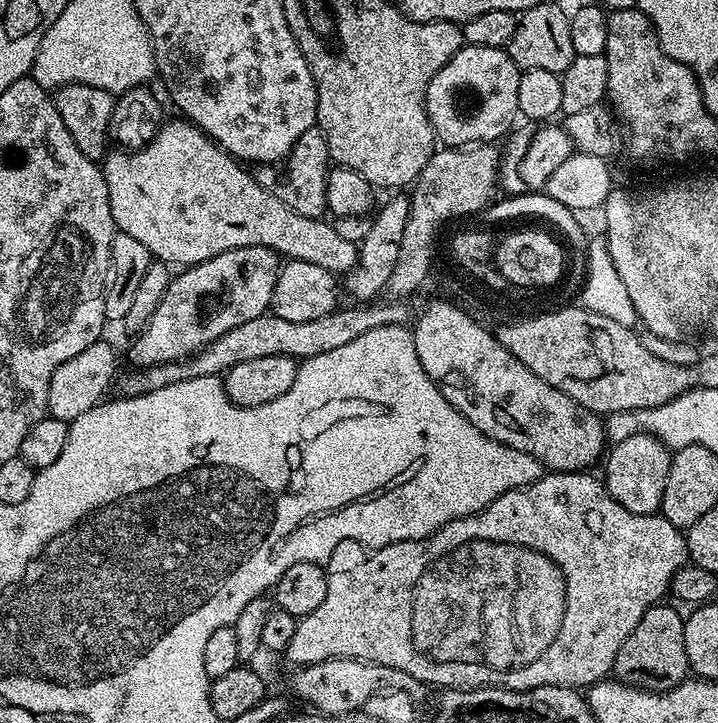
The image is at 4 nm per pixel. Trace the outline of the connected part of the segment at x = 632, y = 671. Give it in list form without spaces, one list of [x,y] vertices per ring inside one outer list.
[[[661,602],[642,614],[642,622],[634,626],[634,634],[630,634],[630,638],[622,642],[622,650],[618,650],[618,658],[612,667],[615,679],[631,688],[644,688],[647,692],[668,692],[689,679],[685,617],[682,612],[680,616],[681,609],[676,608],[671,608],[668,602]]]

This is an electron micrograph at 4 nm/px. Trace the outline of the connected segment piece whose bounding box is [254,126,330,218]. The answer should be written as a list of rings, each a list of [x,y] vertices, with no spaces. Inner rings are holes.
[[[320,127],[306,130],[302,138],[292,147],[288,159],[279,164],[262,164],[255,169],[256,181],[263,188],[270,190],[274,198],[279,198],[290,210],[298,210],[298,214],[306,214],[306,218],[320,218],[328,212],[326,202],[326,182],[330,171],[328,143]]]

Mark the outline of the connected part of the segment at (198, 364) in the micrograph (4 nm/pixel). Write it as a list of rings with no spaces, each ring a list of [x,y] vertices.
[[[391,299],[385,302],[386,304],[380,303],[370,302],[365,306],[352,306],[356,308],[340,306],[335,312],[322,314],[322,318],[318,318],[314,322],[286,322],[286,318],[278,318],[271,314],[250,318],[250,322],[244,322],[242,326],[228,330],[226,334],[222,334],[222,338],[210,342],[202,351],[195,352],[187,360],[171,360],[165,364],[155,364],[149,368],[131,370],[132,372],[126,373],[125,376],[123,373],[119,377],[118,388],[120,384],[121,393],[124,396],[141,396],[147,392],[162,390],[162,386],[170,386],[174,382],[182,382],[186,378],[223,377],[224,373],[229,372],[234,366],[238,366],[238,362],[251,362],[254,358],[270,358],[274,354],[282,354],[283,356],[291,356],[297,361],[309,360],[318,354],[327,354],[330,350],[338,350],[338,346],[346,346],[346,342],[354,342],[354,338],[358,338],[358,334],[366,334],[366,330],[378,330],[378,326],[394,326],[395,324],[408,326],[413,323],[414,314],[412,316],[411,303]]]

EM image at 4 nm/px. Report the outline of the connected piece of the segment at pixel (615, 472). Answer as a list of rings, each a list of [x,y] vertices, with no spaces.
[[[639,432],[613,443],[607,449],[602,479],[608,492],[618,502],[622,502],[622,506],[626,506],[630,514],[650,516],[660,512],[662,494],[666,490],[666,474],[670,474],[671,461],[672,452],[657,436],[652,436],[649,432]]]

